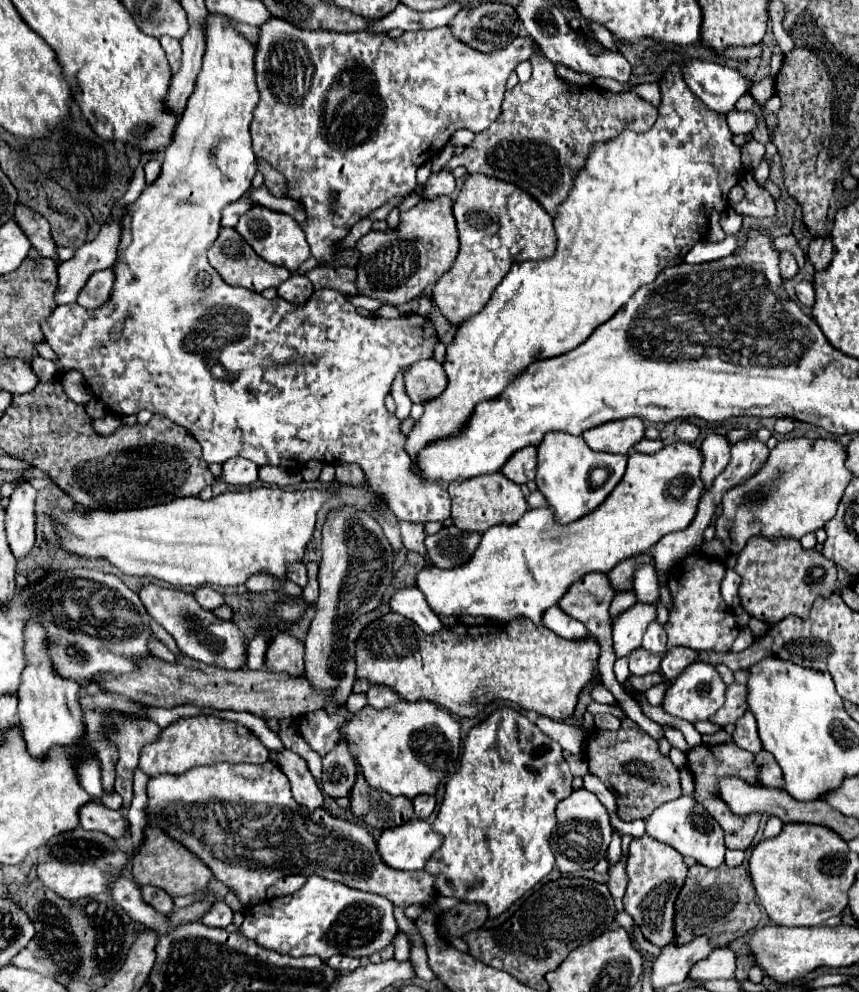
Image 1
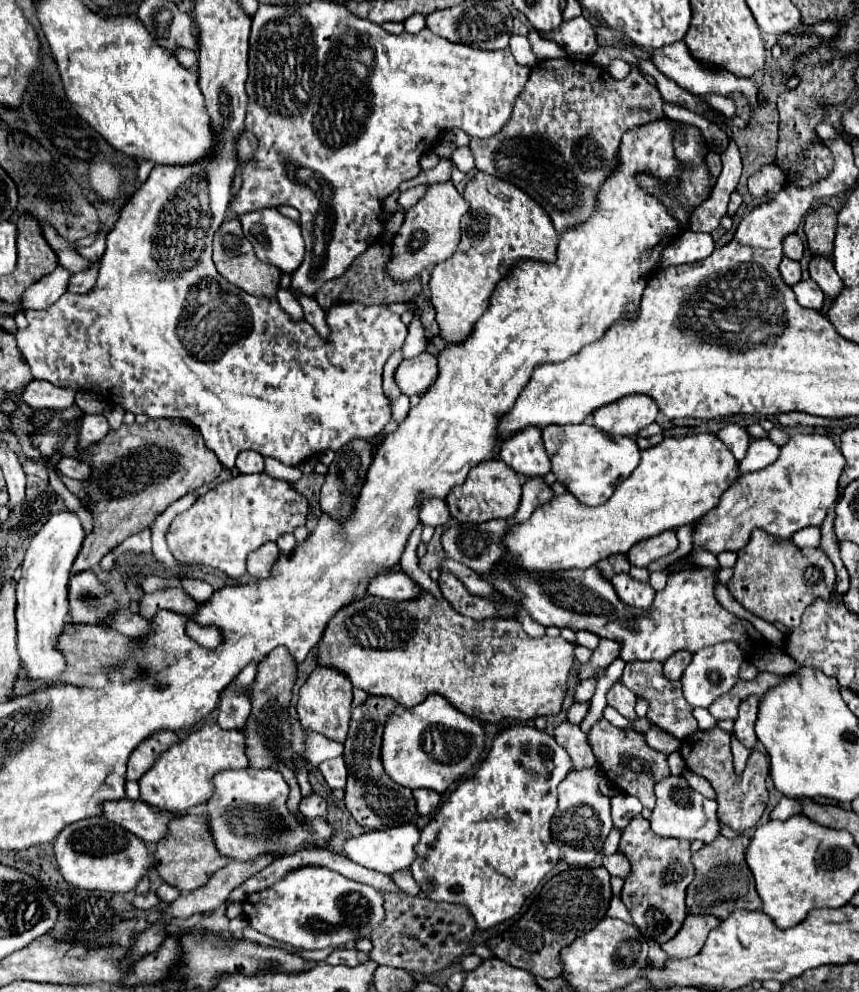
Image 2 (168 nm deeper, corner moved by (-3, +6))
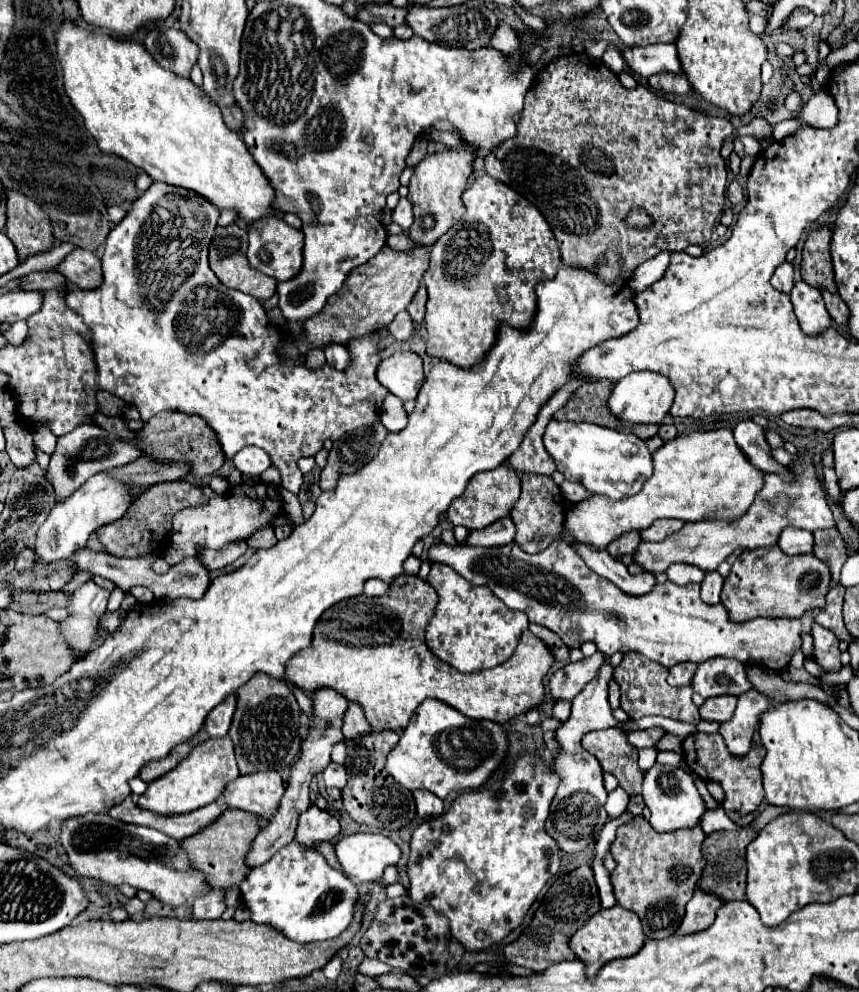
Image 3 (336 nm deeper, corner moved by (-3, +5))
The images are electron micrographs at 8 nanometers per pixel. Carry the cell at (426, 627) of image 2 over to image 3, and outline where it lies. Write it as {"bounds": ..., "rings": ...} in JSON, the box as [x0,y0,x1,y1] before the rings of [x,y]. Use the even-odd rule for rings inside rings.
{"bounds":[287,575,553,733],"rings":[[[399,575],[399,579],[393,579],[389,585],[387,595],[381,597],[367,597],[357,595],[345,601],[335,603],[329,607],[315,625],[311,645],[291,657],[291,663],[287,663],[287,681],[295,687],[299,687],[305,693],[315,693],[317,689],[333,689],[341,693],[347,701],[355,701],[363,707],[365,719],[369,725],[377,731],[389,729],[395,733],[401,733],[415,709],[425,699],[439,699],[453,709],[461,711],[463,715],[471,719],[489,719],[495,723],[505,723],[533,707],[541,707],[543,701],[543,677],[553,665],[553,655],[549,647],[537,639],[531,631],[525,631],[521,635],[521,641],[511,655],[509,661],[503,665],[497,665],[493,669],[475,671],[475,673],[461,673],[457,669],[451,669],[447,663],[439,661],[427,647],[423,645],[423,633],[425,623],[435,613],[437,605],[437,593],[435,589],[419,579],[417,575]]]}

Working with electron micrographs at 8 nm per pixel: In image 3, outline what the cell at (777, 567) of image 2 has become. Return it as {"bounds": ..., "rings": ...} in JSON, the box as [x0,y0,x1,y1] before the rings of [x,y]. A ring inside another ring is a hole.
{"bounds":[721,545,831,621],"rings":[[[777,545],[765,549],[743,551],[731,567],[729,577],[723,583],[721,603],[727,609],[729,621],[749,621],[755,617],[801,617],[809,609],[819,609],[825,603],[825,595],[829,591],[831,573],[827,565],[823,565],[813,553],[807,555],[785,555]]]}

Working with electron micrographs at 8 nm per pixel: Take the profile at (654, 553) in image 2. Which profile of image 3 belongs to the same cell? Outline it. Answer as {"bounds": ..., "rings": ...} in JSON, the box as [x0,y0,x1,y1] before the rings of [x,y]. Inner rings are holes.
{"bounds":[641,519,685,541],"rings":[[[659,519],[651,527],[647,527],[647,531],[641,531],[641,539],[643,541],[663,541],[671,533],[679,531],[683,525],[685,523],[679,519],[677,521],[675,519]]]}

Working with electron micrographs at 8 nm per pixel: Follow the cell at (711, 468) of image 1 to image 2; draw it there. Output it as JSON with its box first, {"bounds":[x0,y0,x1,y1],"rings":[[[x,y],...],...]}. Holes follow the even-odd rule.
{"bounds":[717,424,751,454],"rings":[[[727,424],[725,428],[721,428],[717,432],[717,438],[733,452],[733,454],[745,454],[747,446],[751,442],[751,436],[747,434],[745,428],[737,426],[737,424]]]}

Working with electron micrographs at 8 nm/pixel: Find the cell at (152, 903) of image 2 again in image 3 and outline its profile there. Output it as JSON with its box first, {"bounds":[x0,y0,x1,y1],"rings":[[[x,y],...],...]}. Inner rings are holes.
{"bounds":[123,897,145,917],"rings":[[[137,897],[129,899],[129,901],[123,905],[123,909],[129,913],[129,917],[141,917],[141,915],[143,915],[143,907],[145,907],[145,903],[143,903],[141,899],[137,899]]]}

